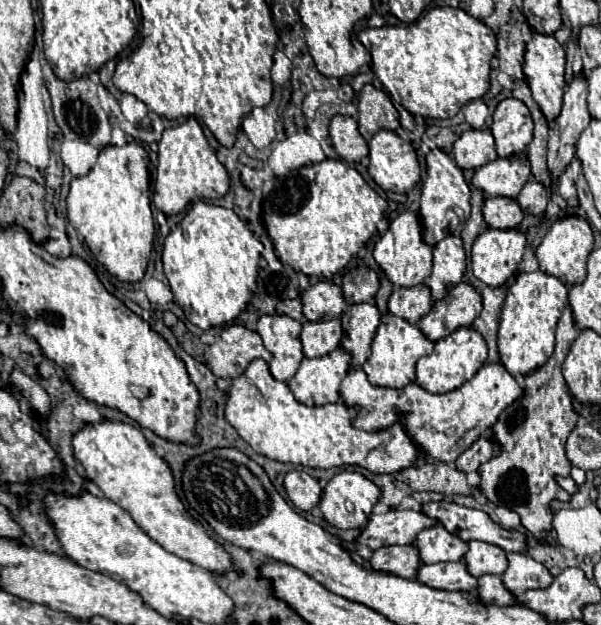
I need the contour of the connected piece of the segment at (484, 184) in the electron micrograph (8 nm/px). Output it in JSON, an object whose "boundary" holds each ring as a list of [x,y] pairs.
{"boundary":[[[513,155],[483,165],[475,171],[471,183],[483,191],[485,197],[517,197],[529,177],[531,169],[527,157]]]}

